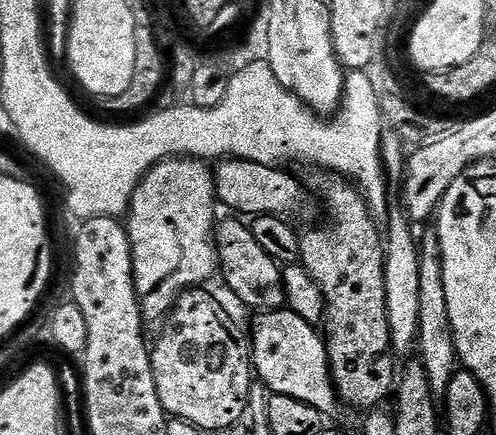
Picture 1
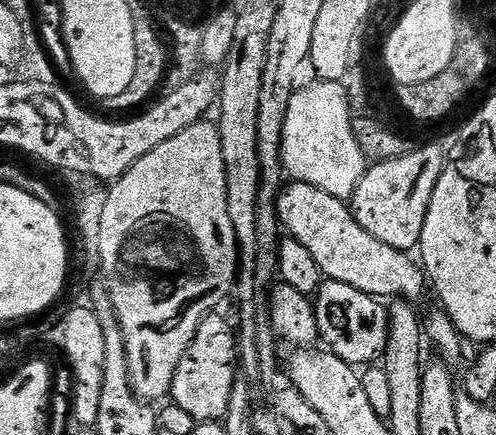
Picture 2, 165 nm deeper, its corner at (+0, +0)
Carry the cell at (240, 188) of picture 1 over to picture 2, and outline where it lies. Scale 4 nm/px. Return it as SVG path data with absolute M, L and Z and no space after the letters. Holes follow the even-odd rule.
M299 182L281 187L280 196L276 199L276 216L281 229L298 242L302 242L302 246L306 246L310 254L314 254L314 260L318 262L321 273L327 279L346 282L348 286L354 286L356 290L362 290L377 298L403 298L409 302L417 302L416 300L423 298L424 284L426 288L426 273L423 267L415 259L412 261L408 252L398 250L394 246L386 246L386 242L378 242L374 234L362 230L351 207L345 201L326 194L326 190Z

